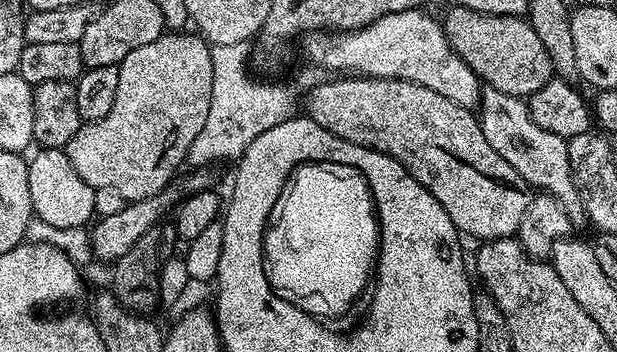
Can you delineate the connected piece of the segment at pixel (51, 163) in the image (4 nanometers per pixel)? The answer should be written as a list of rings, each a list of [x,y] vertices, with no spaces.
[[[38,148],[36,152],[34,157],[28,158],[29,170],[27,171],[27,184],[31,191],[34,218],[59,228],[88,226],[96,214],[94,190],[79,176],[79,171],[71,167],[71,159],[64,149]]]

